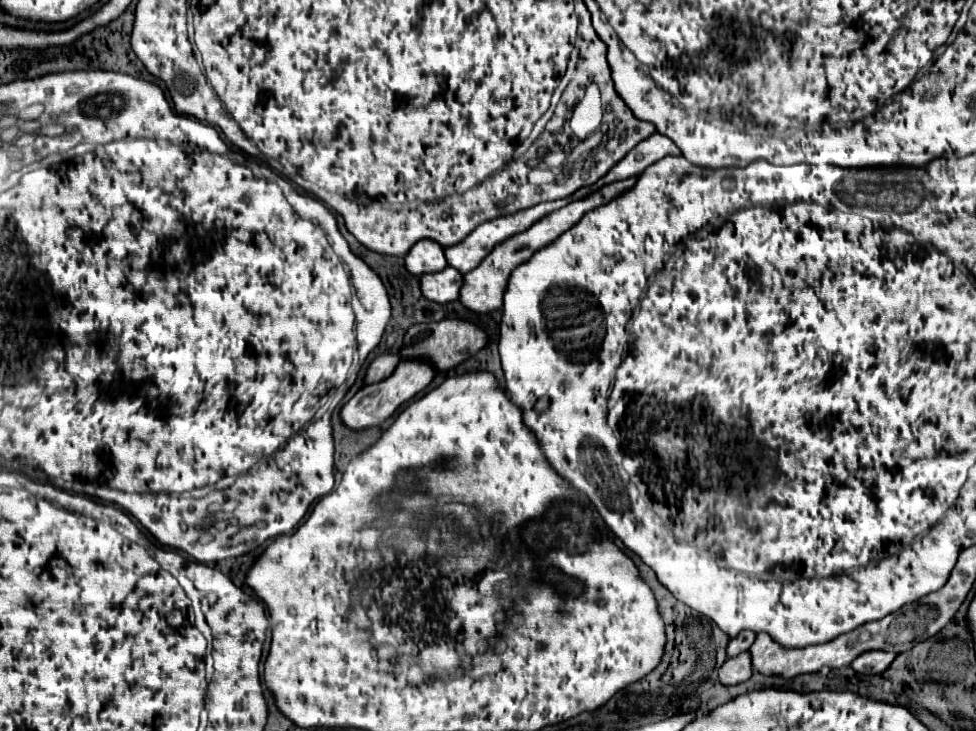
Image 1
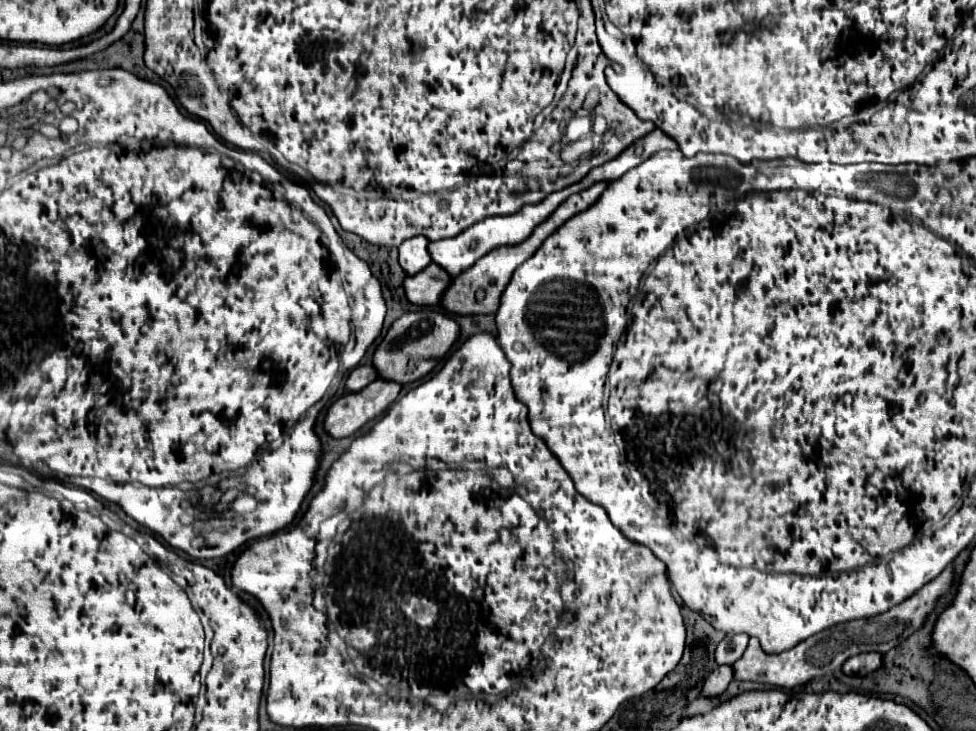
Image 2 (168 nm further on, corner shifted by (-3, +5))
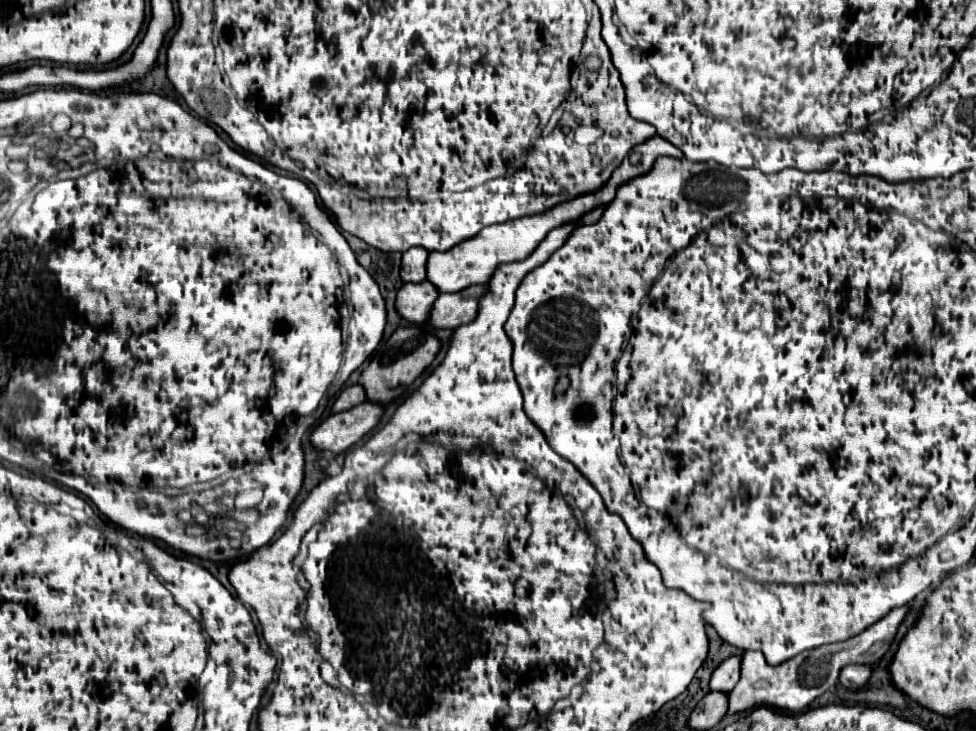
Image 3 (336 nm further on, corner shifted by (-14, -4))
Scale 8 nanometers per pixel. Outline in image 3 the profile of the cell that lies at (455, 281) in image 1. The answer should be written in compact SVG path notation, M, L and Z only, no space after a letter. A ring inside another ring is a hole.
M429 281L423 283L405 283L399 293L395 307L411 323L425 323L431 315L433 303L437 301L439 291Z

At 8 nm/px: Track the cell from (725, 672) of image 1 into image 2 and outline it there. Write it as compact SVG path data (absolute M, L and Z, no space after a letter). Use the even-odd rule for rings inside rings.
M718 666L710 676L708 676L708 680L704 682L704 686L702 686L702 696L706 696L706 698L716 698L716 696L720 696L726 688L728 688L728 684L732 682L732 666Z

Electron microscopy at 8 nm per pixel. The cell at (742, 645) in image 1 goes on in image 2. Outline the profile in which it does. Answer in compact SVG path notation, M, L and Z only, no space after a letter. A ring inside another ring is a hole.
M744 634L726 636L716 648L716 664L732 666L742 656L746 644L748 644L748 636L744 636Z

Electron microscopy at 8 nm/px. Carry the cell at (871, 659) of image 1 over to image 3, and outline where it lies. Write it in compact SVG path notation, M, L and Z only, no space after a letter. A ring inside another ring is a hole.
M849 665L847 669L843 669L843 673L839 675L839 681L845 685L845 687L863 687L869 683L871 679L871 667L869 665Z

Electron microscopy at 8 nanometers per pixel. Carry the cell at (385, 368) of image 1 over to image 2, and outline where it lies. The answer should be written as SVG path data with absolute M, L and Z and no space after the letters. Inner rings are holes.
M368 364L368 366L356 366L356 368L350 372L348 380L346 380L346 392L358 392L358 390L362 390L364 386L368 386L370 382L374 382L376 378L378 378L378 372L372 370L370 364Z

